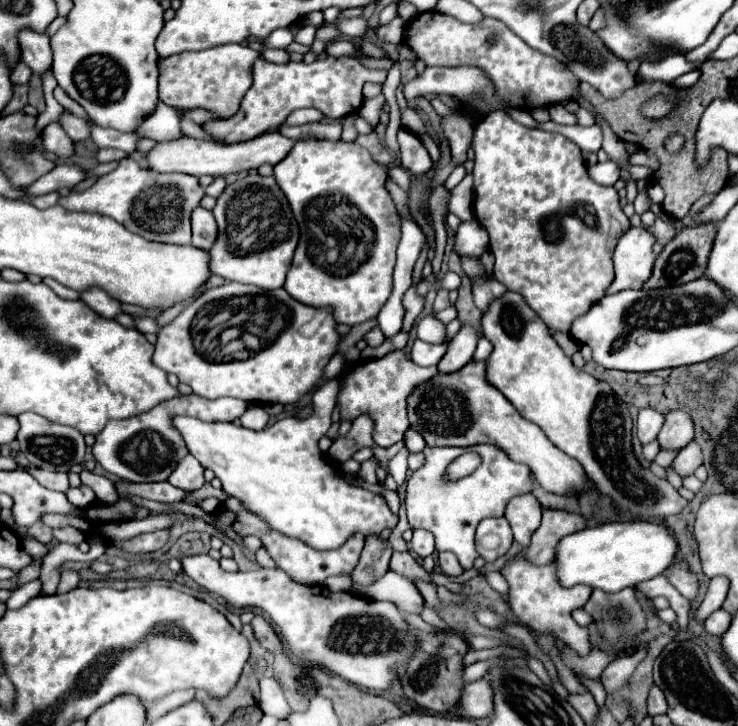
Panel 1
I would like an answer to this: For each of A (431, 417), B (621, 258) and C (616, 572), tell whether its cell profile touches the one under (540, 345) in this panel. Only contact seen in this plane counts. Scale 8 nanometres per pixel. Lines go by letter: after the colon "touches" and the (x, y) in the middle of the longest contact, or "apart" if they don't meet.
A: touches (538, 426)
B: apart
C: touches (642, 518)

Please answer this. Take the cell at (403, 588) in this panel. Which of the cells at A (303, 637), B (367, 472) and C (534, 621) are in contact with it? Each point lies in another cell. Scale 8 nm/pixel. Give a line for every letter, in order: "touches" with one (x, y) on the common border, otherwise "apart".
A: touches (378, 600)
B: apart
C: apart

